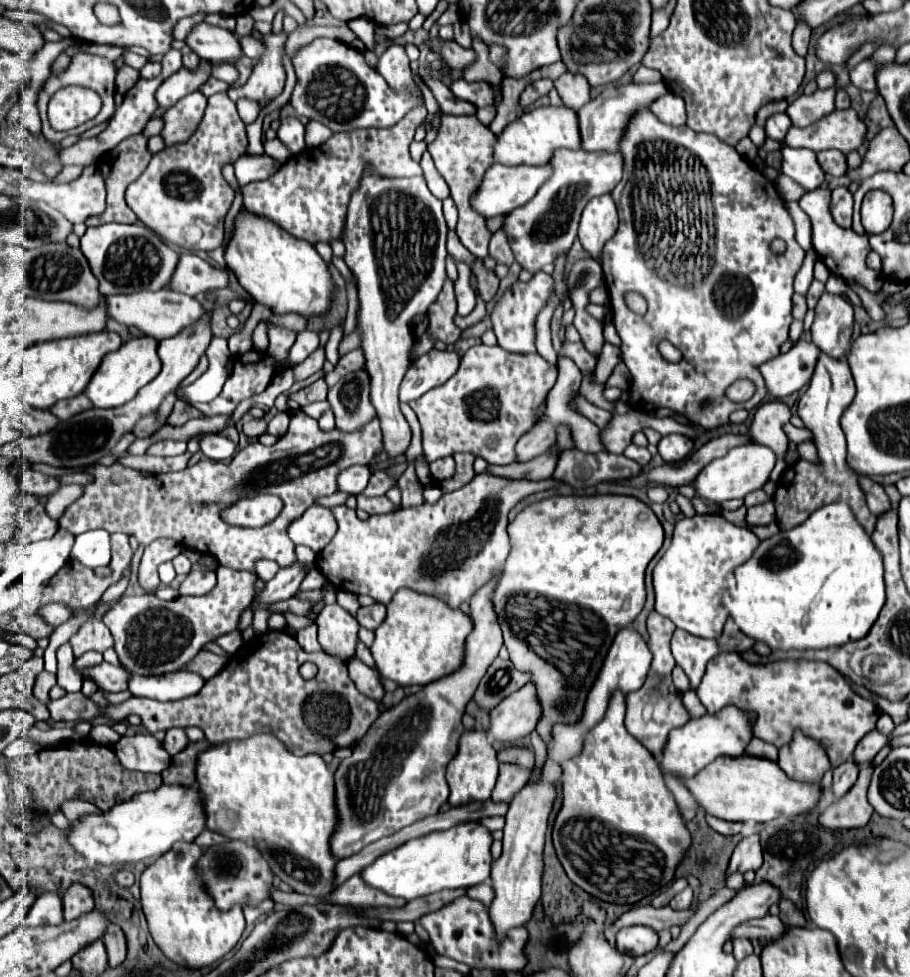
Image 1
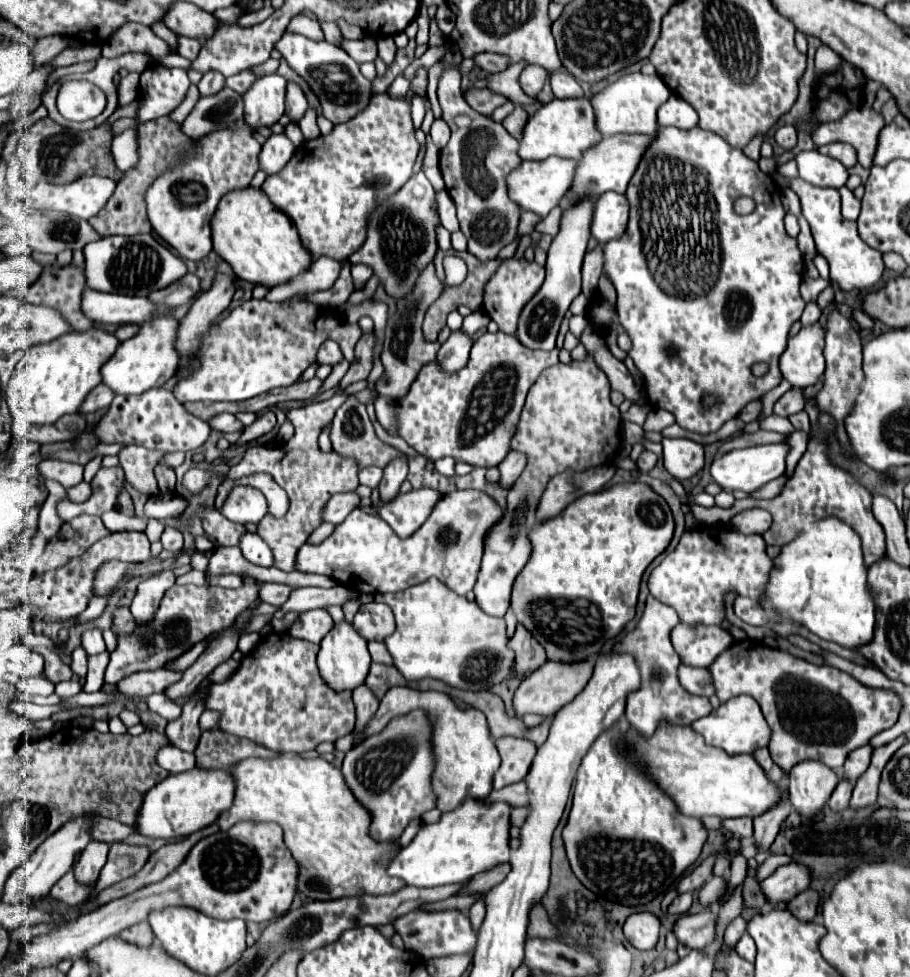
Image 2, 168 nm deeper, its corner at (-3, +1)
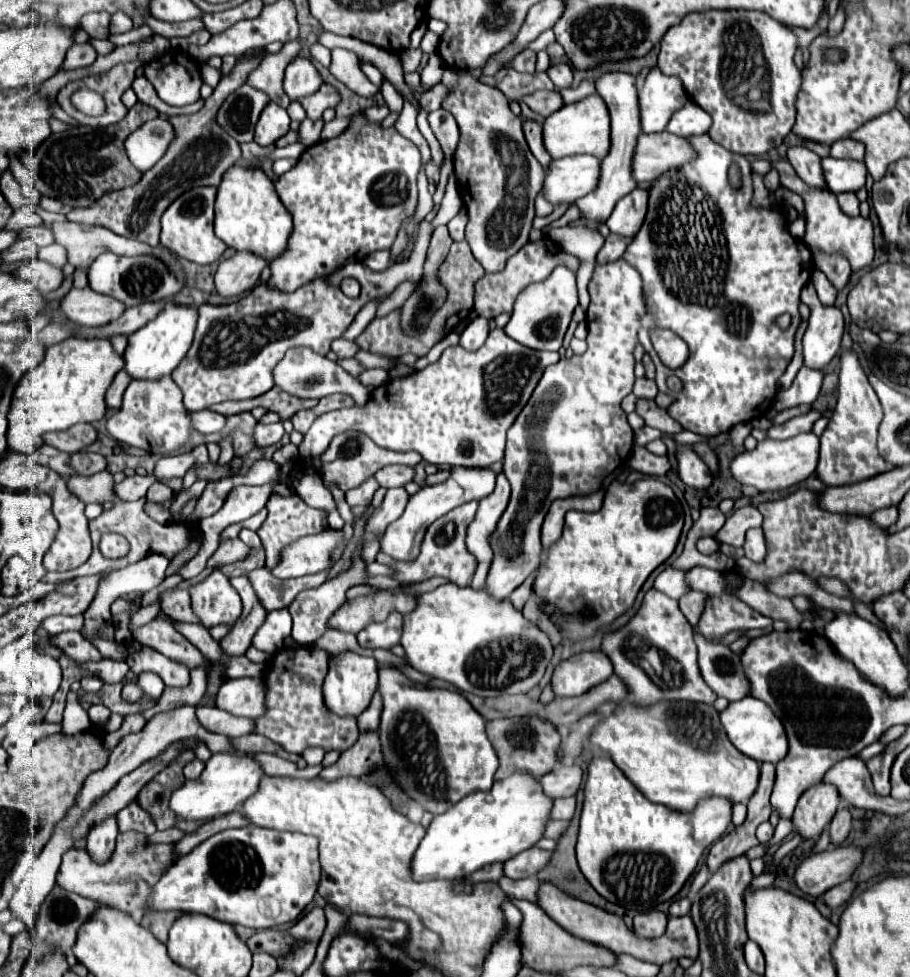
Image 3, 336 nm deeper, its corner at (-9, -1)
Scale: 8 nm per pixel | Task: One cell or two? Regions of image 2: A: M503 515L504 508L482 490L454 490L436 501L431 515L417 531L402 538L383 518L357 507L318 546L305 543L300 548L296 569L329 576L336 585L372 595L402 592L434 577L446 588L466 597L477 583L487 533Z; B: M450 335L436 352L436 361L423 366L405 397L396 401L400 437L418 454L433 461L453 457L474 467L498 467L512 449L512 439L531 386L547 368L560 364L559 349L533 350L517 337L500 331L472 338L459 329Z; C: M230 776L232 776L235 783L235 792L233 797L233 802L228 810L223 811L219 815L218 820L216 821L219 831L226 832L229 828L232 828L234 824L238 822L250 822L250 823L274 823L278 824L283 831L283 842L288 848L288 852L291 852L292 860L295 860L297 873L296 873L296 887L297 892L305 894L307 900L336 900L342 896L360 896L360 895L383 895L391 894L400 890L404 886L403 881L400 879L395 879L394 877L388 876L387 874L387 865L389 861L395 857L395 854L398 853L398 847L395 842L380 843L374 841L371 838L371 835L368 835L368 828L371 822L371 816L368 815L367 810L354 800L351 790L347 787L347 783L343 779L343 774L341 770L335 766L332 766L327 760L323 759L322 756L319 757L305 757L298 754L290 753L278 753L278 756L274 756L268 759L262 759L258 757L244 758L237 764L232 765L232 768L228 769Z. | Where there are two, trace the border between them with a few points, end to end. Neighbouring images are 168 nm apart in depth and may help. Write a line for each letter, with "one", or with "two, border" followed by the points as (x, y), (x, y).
A: one
B: two, border (474, 338), (468, 360), (461, 369), (448, 374), (439, 368), (436, 361)
C: one

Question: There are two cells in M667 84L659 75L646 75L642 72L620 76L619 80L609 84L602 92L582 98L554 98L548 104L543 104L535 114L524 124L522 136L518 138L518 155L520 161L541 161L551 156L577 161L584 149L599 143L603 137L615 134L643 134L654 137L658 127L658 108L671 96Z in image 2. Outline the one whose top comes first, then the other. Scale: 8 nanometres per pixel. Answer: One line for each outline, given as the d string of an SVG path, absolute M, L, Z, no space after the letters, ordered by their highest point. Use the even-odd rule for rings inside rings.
M642 72L620 76L602 92L589 96L592 112L595 114L596 131L603 137L615 134L643 134L654 137L658 127L658 108L671 96L667 84L659 75L646 75Z
M589 96L582 98L554 98L543 104L524 124L522 136L518 138L518 155L520 161L541 161L551 156L577 161L584 149L599 143L603 139L596 131L595 114Z

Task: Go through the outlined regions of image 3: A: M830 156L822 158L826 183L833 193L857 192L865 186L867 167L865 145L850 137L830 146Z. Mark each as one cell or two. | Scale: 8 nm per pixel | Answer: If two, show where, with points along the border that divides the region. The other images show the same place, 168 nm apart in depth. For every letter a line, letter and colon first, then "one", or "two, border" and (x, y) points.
A: two, border (830, 156), (847, 158), (863, 161)

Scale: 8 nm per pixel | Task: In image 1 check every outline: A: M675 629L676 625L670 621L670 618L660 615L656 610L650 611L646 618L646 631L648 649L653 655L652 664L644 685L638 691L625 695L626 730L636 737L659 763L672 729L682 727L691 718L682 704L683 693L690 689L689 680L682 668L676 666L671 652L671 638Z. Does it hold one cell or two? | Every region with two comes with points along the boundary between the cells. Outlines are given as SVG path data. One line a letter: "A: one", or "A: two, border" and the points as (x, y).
A: two, border (675, 665), (671, 670), (671, 680), (682, 693)

